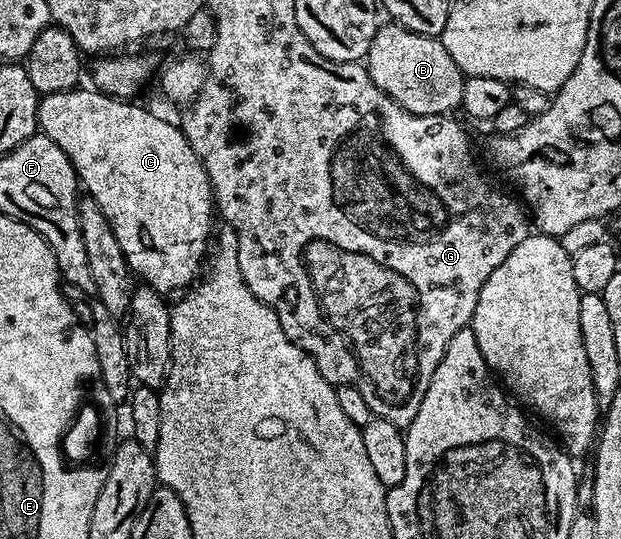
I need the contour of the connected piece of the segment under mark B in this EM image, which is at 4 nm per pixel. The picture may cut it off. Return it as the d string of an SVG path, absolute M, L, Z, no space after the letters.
M393 22L383 23L379 27L376 38L372 38L372 46L364 57L364 67L366 73L372 78L372 82L376 82L376 86L380 86L380 90L384 90L384 94L388 94L388 98L392 98L397 104L404 106L404 110L408 110L412 114L444 116L453 113L453 108L458 110L462 107L467 77L462 75L460 66L456 66L456 62L452 62L452 54L448 54L441 39L416 34Z

